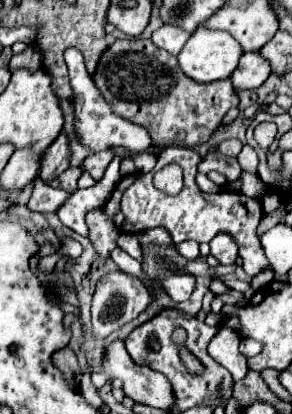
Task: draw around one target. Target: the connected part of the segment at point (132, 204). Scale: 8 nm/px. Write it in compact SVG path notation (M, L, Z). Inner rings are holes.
M166 147L158 155L158 163L156 163L154 171L150 171L146 175L130 173L120 179L120 183L112 191L112 197L104 205L104 213L116 223L118 231L122 231L122 233L142 233L146 229L164 227L176 245L182 241L188 241L188 239L194 239L198 243L210 243L210 239L214 239L214 235L228 233L236 241L238 253L244 259L244 271L250 277L256 277L260 271L270 267L268 259L262 253L258 237L256 237L256 227L262 219L262 203L260 203L260 199L252 199L242 193L228 193L228 191L214 193L214 195L202 193L195 180L198 165L202 159L192 149ZM166 163L178 163L184 169L184 189L180 191L180 195L166 195L152 185L152 175L158 169L162 169Z

